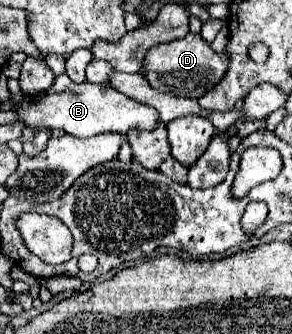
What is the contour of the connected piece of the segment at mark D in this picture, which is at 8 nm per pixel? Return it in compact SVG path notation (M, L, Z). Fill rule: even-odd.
M192 32L186 34L186 38L152 46L144 60L144 78L152 88L160 92L172 92L184 98L200 98L202 94L206 94L206 90L210 90L222 80L226 70L228 70L226 52L216 54L200 34Z

